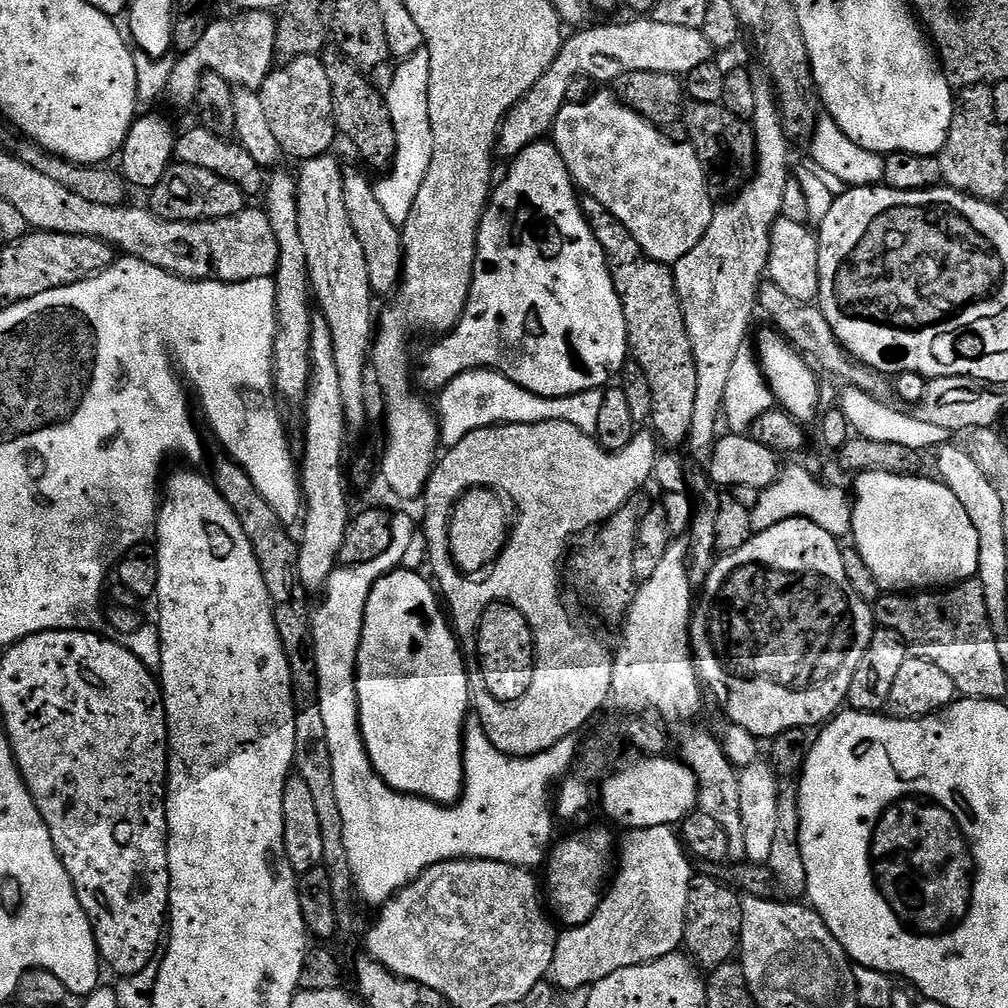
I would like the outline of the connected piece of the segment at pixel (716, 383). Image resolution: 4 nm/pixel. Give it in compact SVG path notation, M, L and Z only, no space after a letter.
M763 71L752 72L754 82L754 114L751 118L752 133L756 139L756 170L752 179L731 197L721 203L712 213L712 221L706 234L674 265L676 293L682 306L684 325L690 338L690 346L694 354L694 362L698 370L698 398L694 398L694 422L690 426L688 444L691 447L711 449L718 439L716 419L721 419L726 398L726 382L730 382L730 369L734 366L734 358L738 358L738 350L746 346L744 340L748 336L748 327L752 324L752 315L758 312L758 293L768 270L770 254L770 230L772 223L783 210L783 191L790 179L790 163L788 164L788 147L790 141L784 133L784 120L780 116L780 107L776 101L776 90L771 80Z

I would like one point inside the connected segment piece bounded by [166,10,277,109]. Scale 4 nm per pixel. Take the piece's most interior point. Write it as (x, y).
(241, 48)

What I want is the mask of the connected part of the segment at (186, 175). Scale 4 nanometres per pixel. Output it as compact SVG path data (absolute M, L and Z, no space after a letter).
M176 162L168 167L161 181L150 190L150 211L164 220L216 220L232 217L246 206L246 197L232 182L226 182L202 166Z

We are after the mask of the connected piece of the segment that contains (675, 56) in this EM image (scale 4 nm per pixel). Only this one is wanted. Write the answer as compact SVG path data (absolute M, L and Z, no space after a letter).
M632 18L629 24L600 24L597 28L579 29L565 39L550 69L508 112L497 136L497 157L515 159L526 146L541 141L552 129L558 114L567 103L565 86L571 78L585 75L595 83L613 83L628 72L665 72L681 78L694 66L713 59L714 49L699 28L685 24L663 24L651 18Z

